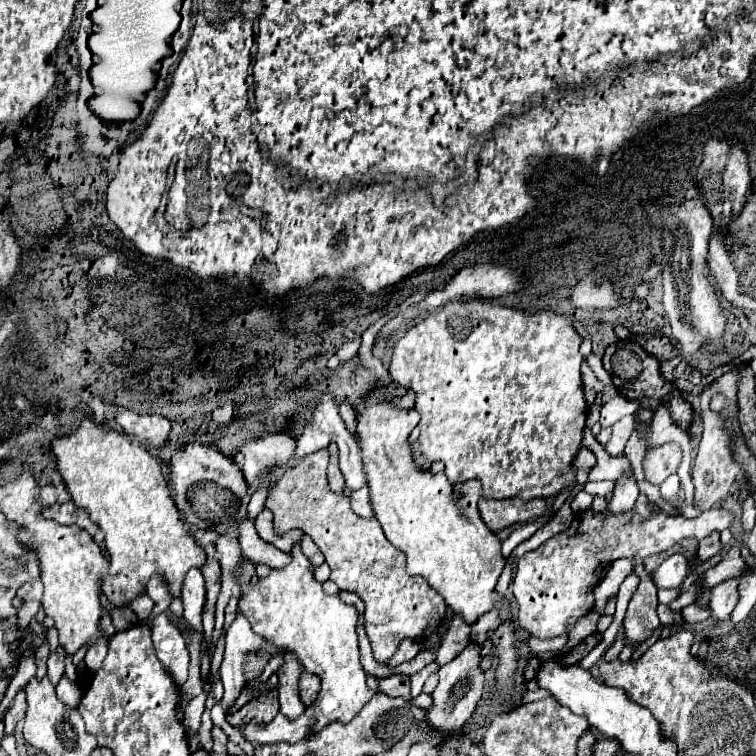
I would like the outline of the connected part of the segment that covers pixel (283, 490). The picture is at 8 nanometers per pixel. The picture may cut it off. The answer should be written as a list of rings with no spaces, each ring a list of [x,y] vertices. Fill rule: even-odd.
[[[316,451],[308,457],[304,457],[298,465],[290,467],[282,479],[276,481],[276,485],[270,489],[270,497],[266,501],[266,507],[274,513],[274,527],[278,533],[286,533],[290,529],[300,529],[306,535],[312,537],[312,541],[320,547],[322,555],[326,557],[326,563],[332,569],[330,579],[350,593],[358,593],[358,597],[366,603],[364,613],[364,629],[368,633],[374,659],[378,663],[386,663],[394,651],[398,649],[398,643],[406,637],[414,641],[428,639],[442,619],[446,617],[446,603],[444,599],[422,579],[420,575],[408,575],[406,573],[406,555],[398,551],[386,537],[376,519],[364,519],[356,515],[350,509],[350,499],[344,493],[334,493],[328,487],[326,481],[326,467],[328,467],[328,451]]]

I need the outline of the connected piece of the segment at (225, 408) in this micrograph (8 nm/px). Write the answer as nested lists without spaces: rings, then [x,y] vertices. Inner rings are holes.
[[[226,403],[226,405],[220,405],[220,407],[214,409],[212,419],[214,419],[218,425],[224,425],[224,423],[228,423],[228,421],[232,419],[232,415],[234,415],[234,405],[232,405],[232,403]]]

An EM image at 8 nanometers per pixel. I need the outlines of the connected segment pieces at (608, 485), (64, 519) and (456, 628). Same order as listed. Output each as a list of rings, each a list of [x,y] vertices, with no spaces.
[[[596,481],[596,483],[586,483],[584,485],[586,493],[594,493],[594,495],[606,495],[610,497],[614,491],[614,483],[612,481]]]
[[[66,501],[66,503],[62,503],[62,505],[60,505],[56,511],[54,511],[54,505],[52,505],[52,507],[48,507],[48,509],[44,511],[44,517],[48,517],[48,519],[54,519],[54,521],[58,521],[58,523],[64,523],[64,525],[76,523],[76,525],[84,527],[84,529],[86,529],[90,535],[94,535],[94,533],[98,531],[98,525],[90,521],[90,517],[88,517],[88,511],[86,511],[86,509],[80,509],[80,507],[76,507],[72,501]]]
[[[454,615],[452,623],[448,627],[448,635],[446,635],[446,639],[438,651],[436,661],[440,665],[450,663],[454,657],[458,657],[464,651],[468,641],[470,641],[470,625],[464,619],[458,619],[458,615]]]

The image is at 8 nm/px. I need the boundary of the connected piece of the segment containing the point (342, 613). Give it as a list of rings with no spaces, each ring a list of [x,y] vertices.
[[[296,541],[292,545],[290,551],[292,561],[284,567],[284,569],[274,569],[268,577],[258,579],[258,583],[240,599],[238,607],[240,611],[248,617],[248,621],[252,623],[252,629],[258,635],[264,635],[266,639],[270,639],[272,643],[276,643],[278,647],[286,647],[290,653],[296,655],[296,659],[300,659],[300,663],[304,665],[304,669],[308,673],[316,673],[322,679],[322,691],[318,693],[320,699],[316,699],[306,711],[296,721],[290,722],[282,713],[278,713],[270,723],[262,723],[262,725],[254,725],[254,723],[246,723],[240,729],[242,737],[250,743],[296,743],[300,739],[308,737],[308,719],[316,717],[318,723],[314,725],[314,733],[322,731],[328,723],[332,721],[340,721],[340,723],[350,723],[350,717],[356,717],[360,713],[360,709],[374,697],[374,691],[368,689],[366,685],[366,671],[360,665],[358,659],[358,635],[356,635],[356,621],[358,621],[358,611],[352,605],[346,605],[340,601],[340,597],[328,595],[322,589],[322,583],[318,583],[314,579],[314,569],[310,559],[300,551],[300,541]]]

